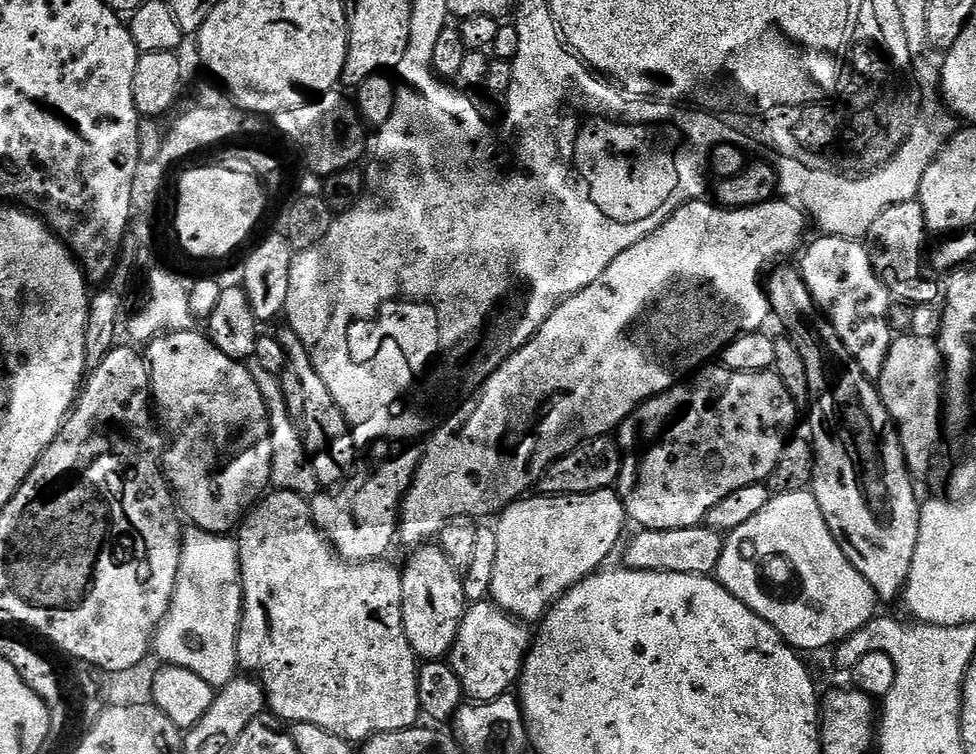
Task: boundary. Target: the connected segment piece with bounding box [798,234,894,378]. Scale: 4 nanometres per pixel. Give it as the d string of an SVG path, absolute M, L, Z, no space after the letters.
M820 234L817 237L812 245L809 243L803 249L799 257L798 267L802 278L817 308L834 326L838 338L842 338L842 346L846 346L854 363L868 377L879 378L894 339L892 324L888 321L894 297L874 270L867 243L841 236Z

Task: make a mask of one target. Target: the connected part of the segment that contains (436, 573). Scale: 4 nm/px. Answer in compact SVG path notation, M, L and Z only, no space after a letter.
M420 546L408 560L408 565L403 565L400 581L402 582L402 622L404 633L410 642L412 651L421 661L444 660L452 651L452 643L460 629L464 617L466 601L464 599L464 581L461 573L448 561L448 555L438 546Z

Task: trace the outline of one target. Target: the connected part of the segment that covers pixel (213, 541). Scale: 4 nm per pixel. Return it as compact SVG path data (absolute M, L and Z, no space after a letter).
M189 527L182 536L180 569L176 579L174 598L170 610L156 631L154 652L165 665L173 668L185 668L200 673L200 677L213 690L225 688L238 675L238 634L240 619L244 613L244 591L240 581L240 551L236 549L235 539L224 534L203 532L201 528Z

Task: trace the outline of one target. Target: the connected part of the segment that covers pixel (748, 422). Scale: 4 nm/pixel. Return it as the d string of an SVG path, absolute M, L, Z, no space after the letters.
M704 366L695 374L689 375L687 379L675 384L668 392L658 394L650 398L642 407L629 414L620 424L614 439L620 446L620 477L614 485L615 491L620 497L624 507L625 517L632 520L644 530L682 530L683 528L694 528L704 524L706 514L726 498L726 494L734 494L734 490L742 490L742 486L751 484L763 484L768 475L774 470L774 462L778 462L778 454L782 454L784 445L788 443L793 435L792 427L796 424L796 411L798 405L793 400L790 390L782 382L782 378L774 370L766 372L735 372L723 366Z

